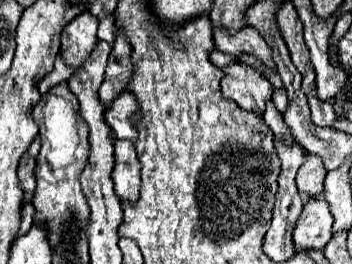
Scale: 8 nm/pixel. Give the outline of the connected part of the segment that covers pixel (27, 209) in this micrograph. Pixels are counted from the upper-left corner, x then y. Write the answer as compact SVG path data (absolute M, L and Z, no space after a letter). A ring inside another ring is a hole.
M26 202L22 206L22 226L20 226L20 234L28 232L28 226L34 222L34 206L30 202Z

